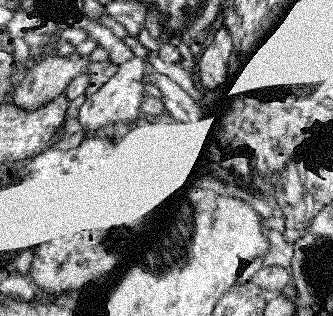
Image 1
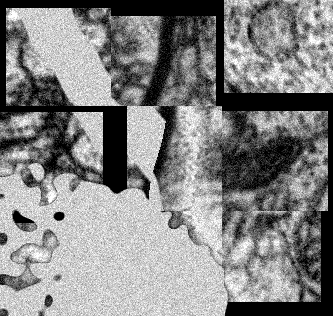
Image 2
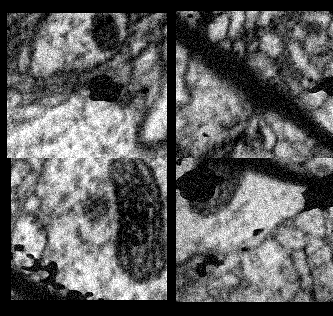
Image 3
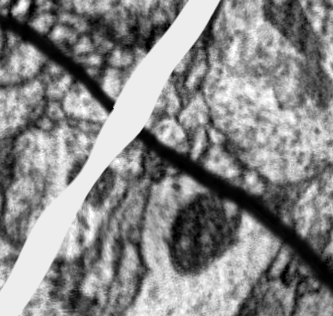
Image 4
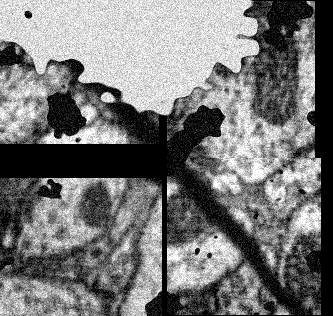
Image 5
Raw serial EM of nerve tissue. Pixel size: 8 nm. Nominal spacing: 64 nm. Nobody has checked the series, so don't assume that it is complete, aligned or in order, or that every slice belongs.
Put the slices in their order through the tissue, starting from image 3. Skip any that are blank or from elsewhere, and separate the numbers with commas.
3, 5, 1, 4, 2

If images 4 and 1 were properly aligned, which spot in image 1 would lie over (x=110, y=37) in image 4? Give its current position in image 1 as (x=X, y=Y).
(x=152, y=33)

